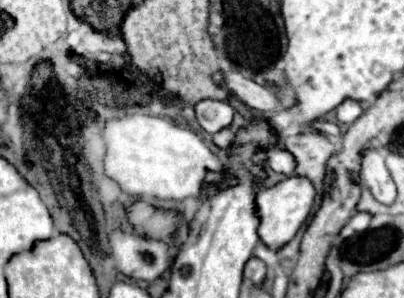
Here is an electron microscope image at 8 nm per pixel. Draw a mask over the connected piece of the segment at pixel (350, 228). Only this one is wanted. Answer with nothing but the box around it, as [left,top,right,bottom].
[340,212,370,240]

